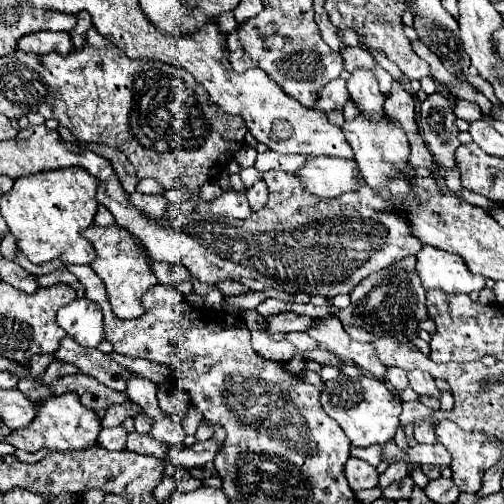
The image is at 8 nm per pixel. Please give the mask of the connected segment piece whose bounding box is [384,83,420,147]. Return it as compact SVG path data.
M398 83L392 87L392 93L386 97L386 103L384 103L384 111L388 117L392 117L394 121L398 121L404 129L404 133L408 135L410 139L410 145L416 147L418 141L418 127L416 127L416 121L414 121L414 99L410 93L406 93Z

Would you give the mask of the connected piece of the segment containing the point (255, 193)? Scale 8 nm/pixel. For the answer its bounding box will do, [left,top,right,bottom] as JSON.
[246,181,268,211]

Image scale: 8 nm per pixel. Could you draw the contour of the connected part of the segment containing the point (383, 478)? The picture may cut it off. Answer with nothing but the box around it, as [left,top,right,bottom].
[380,463,410,487]

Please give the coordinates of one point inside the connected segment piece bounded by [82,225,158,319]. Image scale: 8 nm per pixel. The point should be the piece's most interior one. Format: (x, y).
(121, 262)

